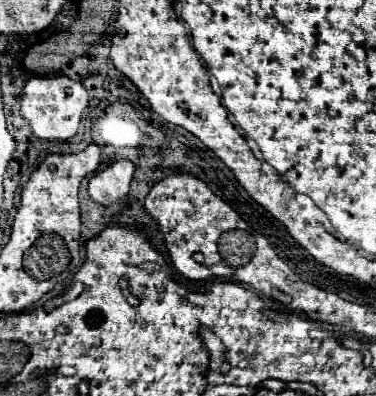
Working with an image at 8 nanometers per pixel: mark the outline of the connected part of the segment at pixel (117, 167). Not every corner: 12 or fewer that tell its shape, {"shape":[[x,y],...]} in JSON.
{"shape":[[116,160],[90,180],[94,202],[128,194],[134,164]]}

